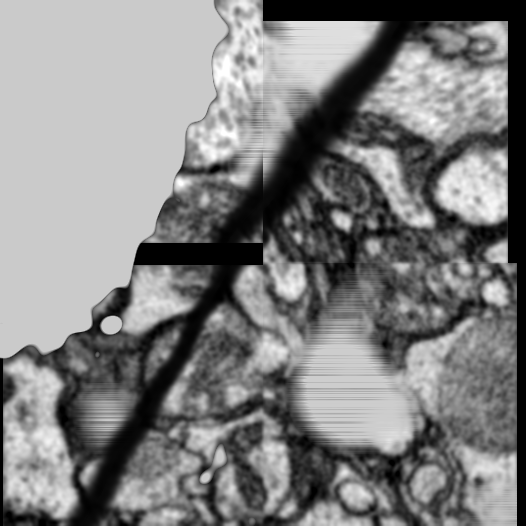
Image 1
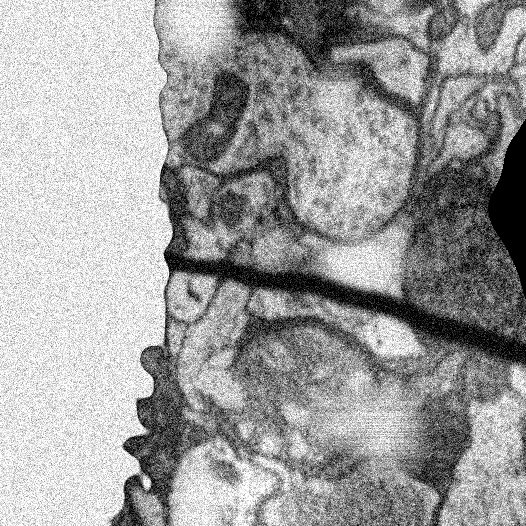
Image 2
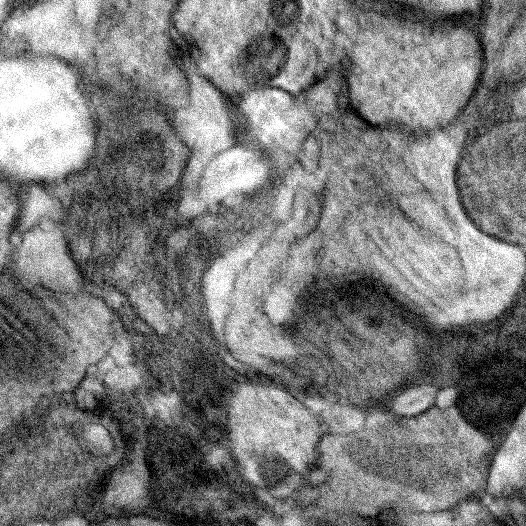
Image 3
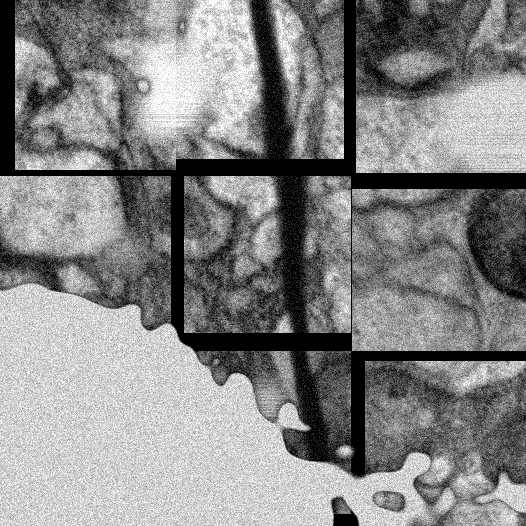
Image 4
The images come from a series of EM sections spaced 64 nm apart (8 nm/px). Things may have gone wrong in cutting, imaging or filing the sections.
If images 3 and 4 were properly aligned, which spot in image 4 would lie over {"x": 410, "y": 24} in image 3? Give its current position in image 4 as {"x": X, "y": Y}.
{"x": 390, "y": 89}

